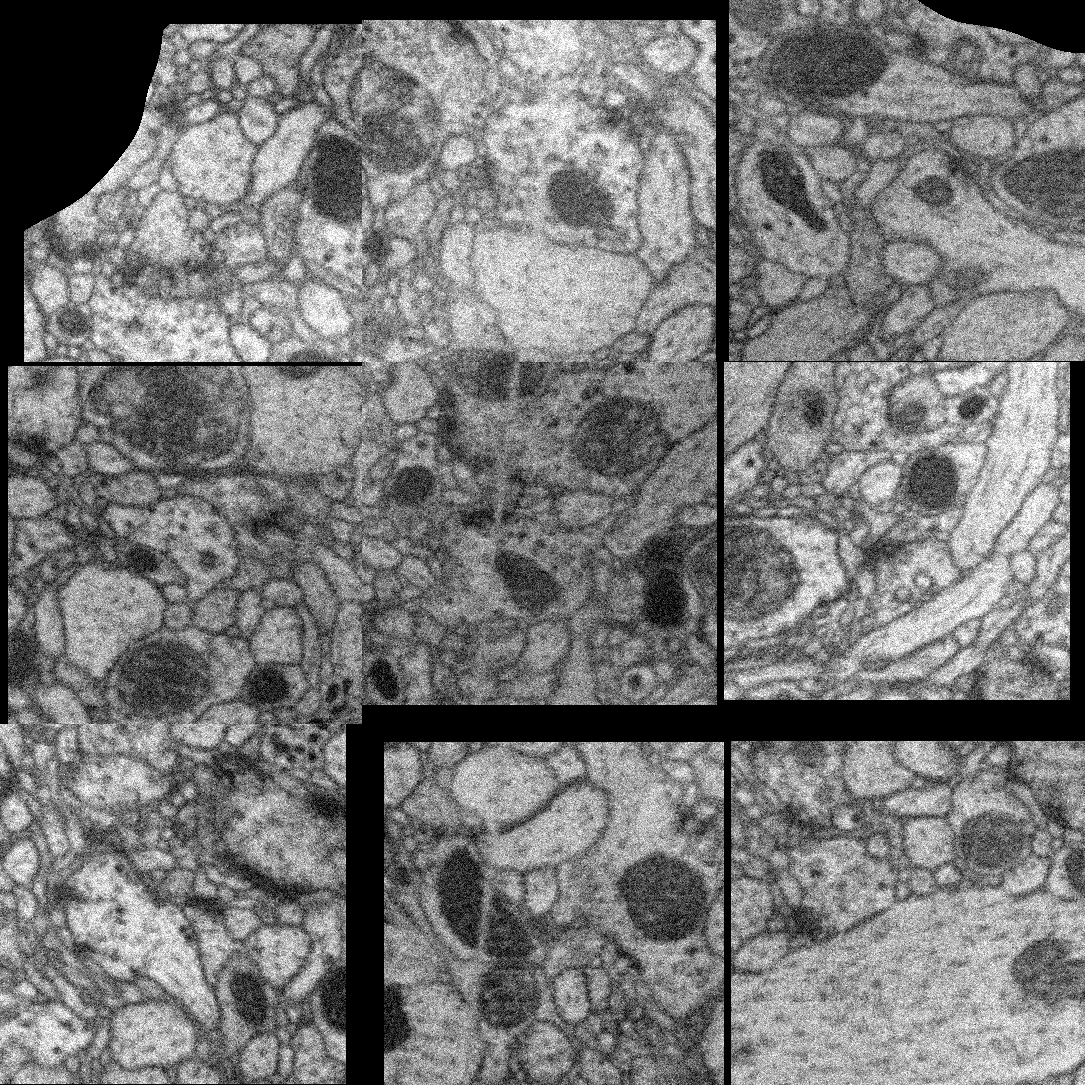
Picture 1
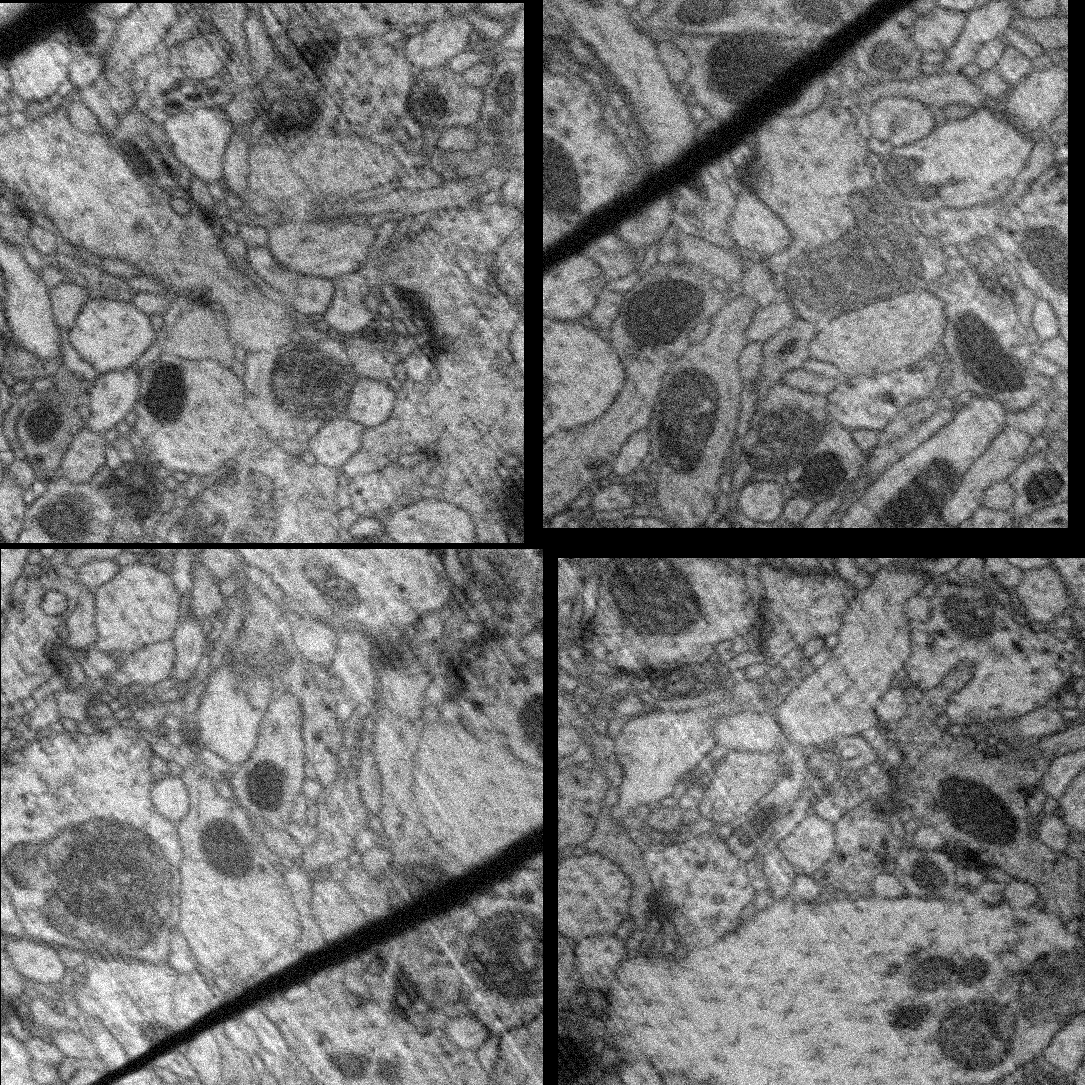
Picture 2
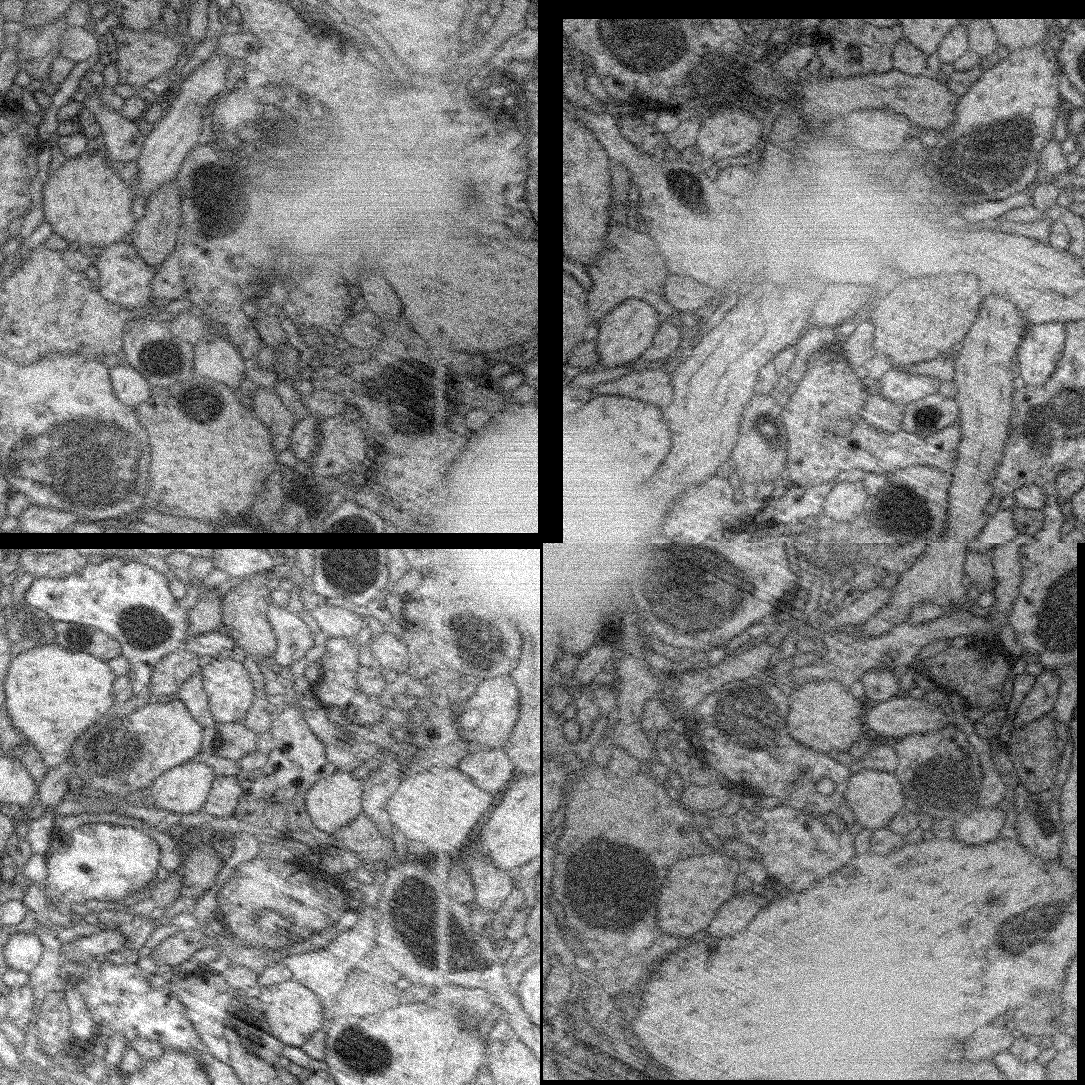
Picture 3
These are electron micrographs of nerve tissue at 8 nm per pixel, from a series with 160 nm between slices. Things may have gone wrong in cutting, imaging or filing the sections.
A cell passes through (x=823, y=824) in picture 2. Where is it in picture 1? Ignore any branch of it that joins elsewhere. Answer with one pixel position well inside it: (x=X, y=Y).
(x=931, y=843)

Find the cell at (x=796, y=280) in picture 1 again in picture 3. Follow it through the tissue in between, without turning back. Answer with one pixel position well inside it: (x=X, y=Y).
(x=688, y=295)

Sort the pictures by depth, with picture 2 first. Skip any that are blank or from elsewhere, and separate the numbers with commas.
2, 1, 3

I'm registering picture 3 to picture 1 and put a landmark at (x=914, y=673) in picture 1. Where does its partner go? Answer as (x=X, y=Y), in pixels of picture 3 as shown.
(x=877, y=667)

